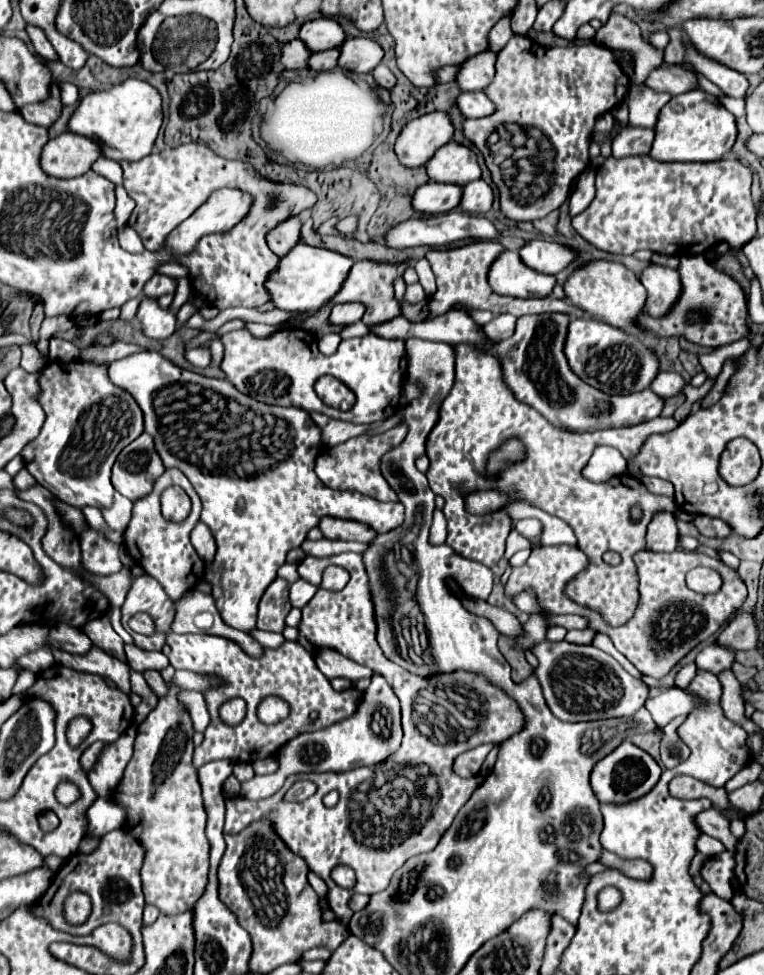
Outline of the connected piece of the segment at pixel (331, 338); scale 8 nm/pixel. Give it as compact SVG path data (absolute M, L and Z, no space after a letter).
M326 335L326 337L320 337L318 339L318 347L320 347L320 351L324 353L324 355L330 355L330 353L336 353L336 349L338 349L338 345L340 345L340 335Z

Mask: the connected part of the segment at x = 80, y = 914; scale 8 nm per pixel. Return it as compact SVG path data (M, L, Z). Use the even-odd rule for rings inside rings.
M74 893L66 899L66 917L70 921L84 921L90 913L90 899L84 893Z

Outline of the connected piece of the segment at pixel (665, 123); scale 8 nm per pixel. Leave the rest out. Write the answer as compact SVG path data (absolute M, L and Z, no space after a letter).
M694 89L682 95L672 97L658 115L654 127L656 137L652 143L650 157L664 163L674 161L718 161L726 157L736 141L736 119L726 111L714 95L708 95L702 89Z

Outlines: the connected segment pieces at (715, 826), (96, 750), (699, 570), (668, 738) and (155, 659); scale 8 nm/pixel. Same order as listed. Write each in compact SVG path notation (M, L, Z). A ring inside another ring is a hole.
M708 809L708 811L698 813L696 825L698 825L698 829L704 831L706 835L720 839L720 841L726 845L726 849L734 853L736 837L732 837L732 833L730 833L730 829L728 829L728 819L726 819L724 815L720 815L718 809Z
M96 741L96 743L92 743L92 745L82 753L80 765L82 765L82 769L84 769L86 773L98 763L98 757L102 755L102 749L106 749L106 743L104 743L104 741Z
M696 567L688 573L686 577L688 581L688 587L696 593L716 593L722 585L722 579L720 575L714 571L714 569L708 569L708 567Z
M672 721L664 727L664 741L660 745L660 753L662 753L662 763L670 769L670 767L676 767L678 763L686 761L686 757L690 755L690 749L678 739L676 735L676 727L678 723Z
M126 645L124 647L126 649L126 657L128 657L128 663L136 669L136 671L140 671L140 673L144 673L144 671L148 671L148 669L156 669L156 671L162 671L162 669L166 669L168 665L170 665L170 661L168 661L168 657L164 655L164 653L148 653L148 651L142 651L142 649L138 649L136 645Z

